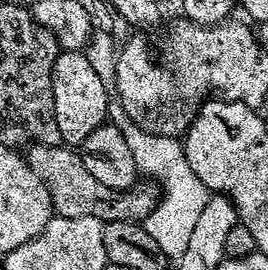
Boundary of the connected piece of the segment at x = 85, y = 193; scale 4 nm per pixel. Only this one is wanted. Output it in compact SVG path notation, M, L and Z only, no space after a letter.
M35 145L29 146L28 164L30 170L45 183L50 193L50 204L53 212L60 217L95 217L103 223L112 221L145 222L147 215L158 206L160 189L157 184L148 185L131 184L128 189L116 189L102 181L97 181L86 170L86 165L81 161L73 148L62 145Z

